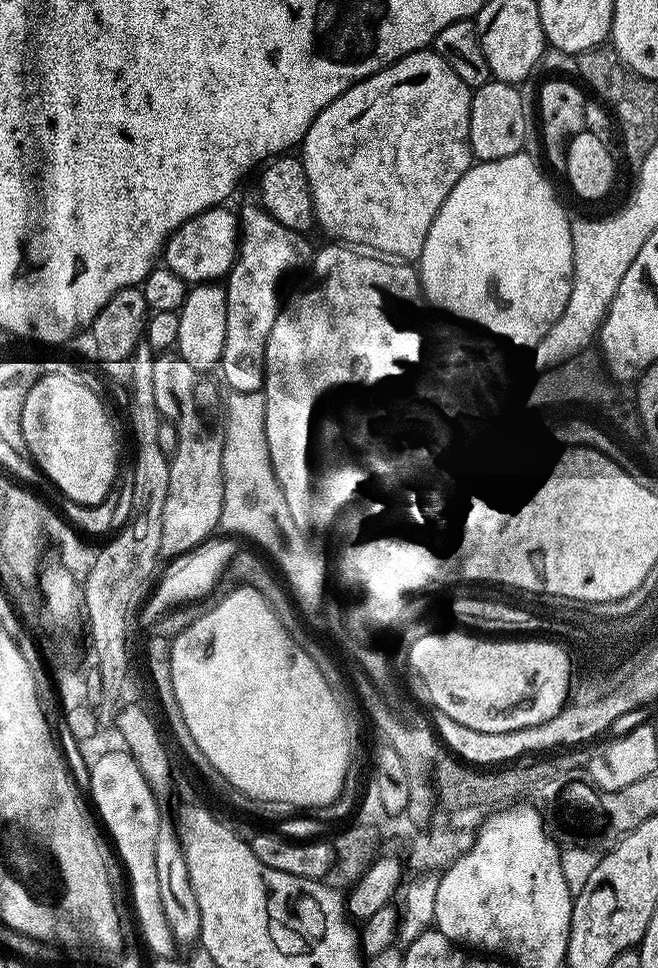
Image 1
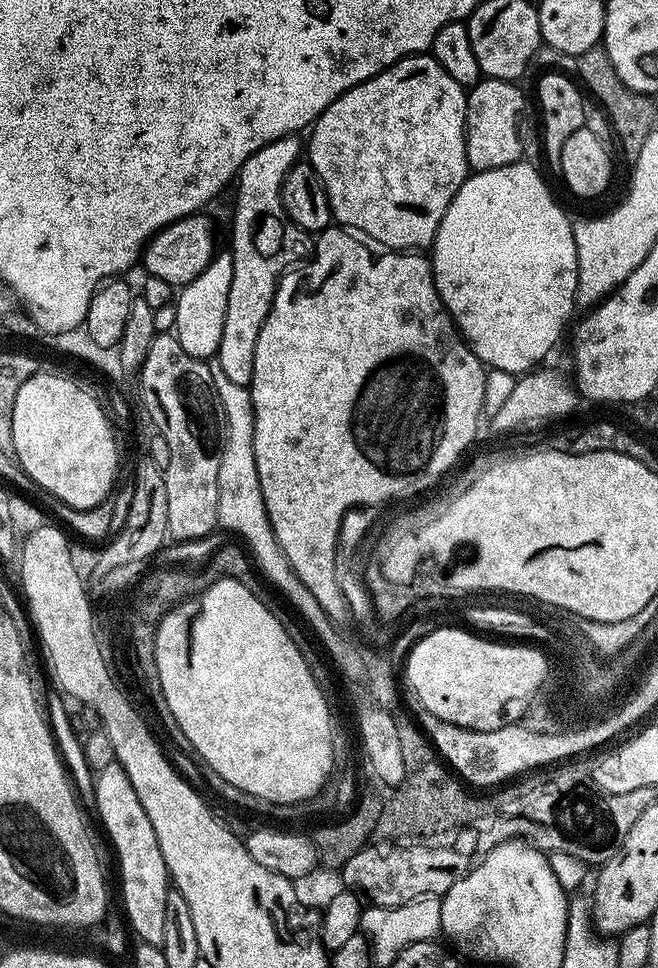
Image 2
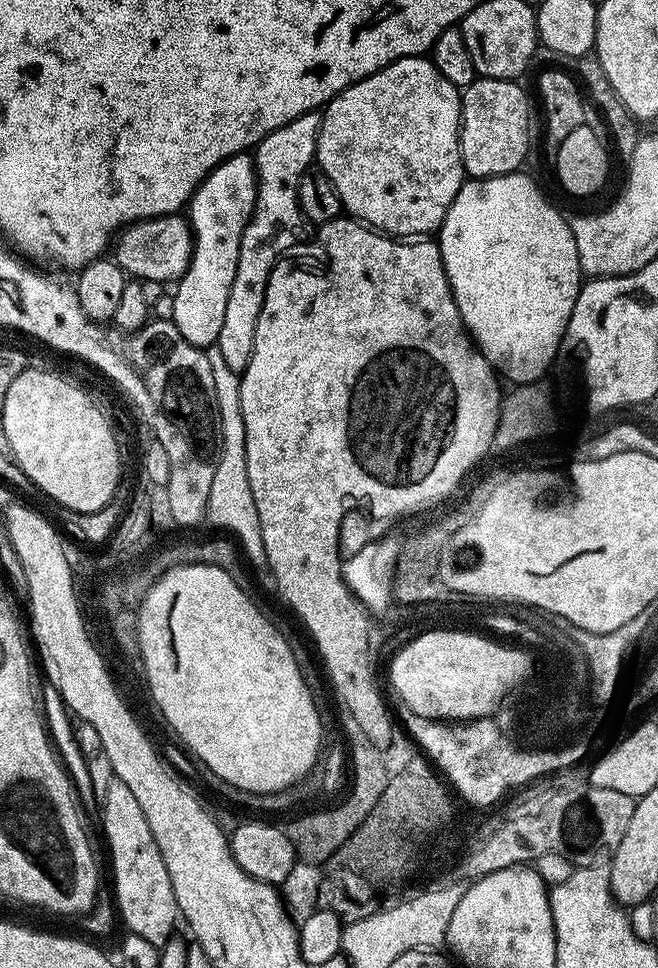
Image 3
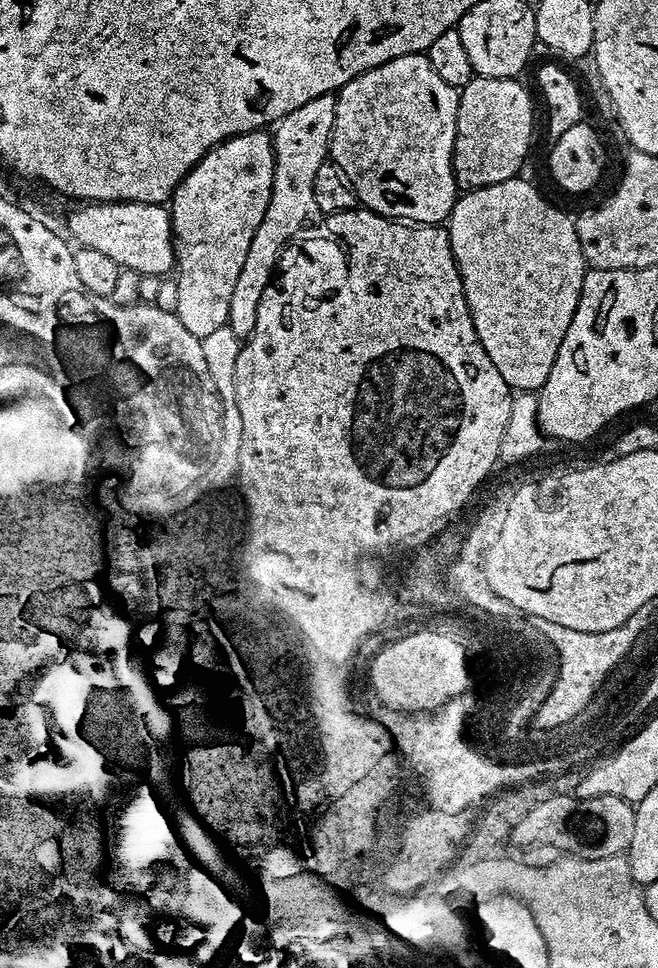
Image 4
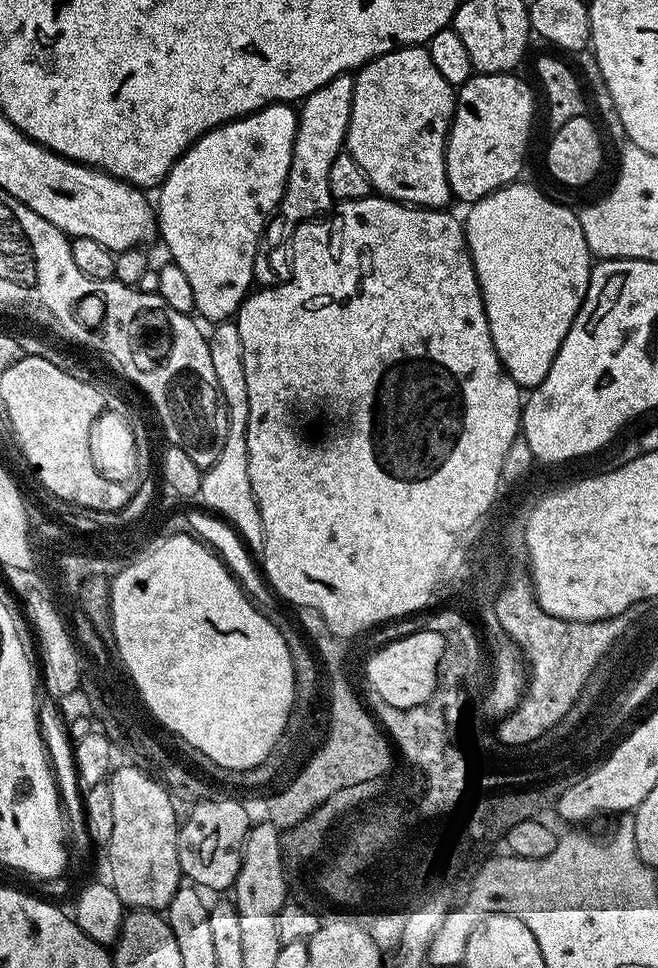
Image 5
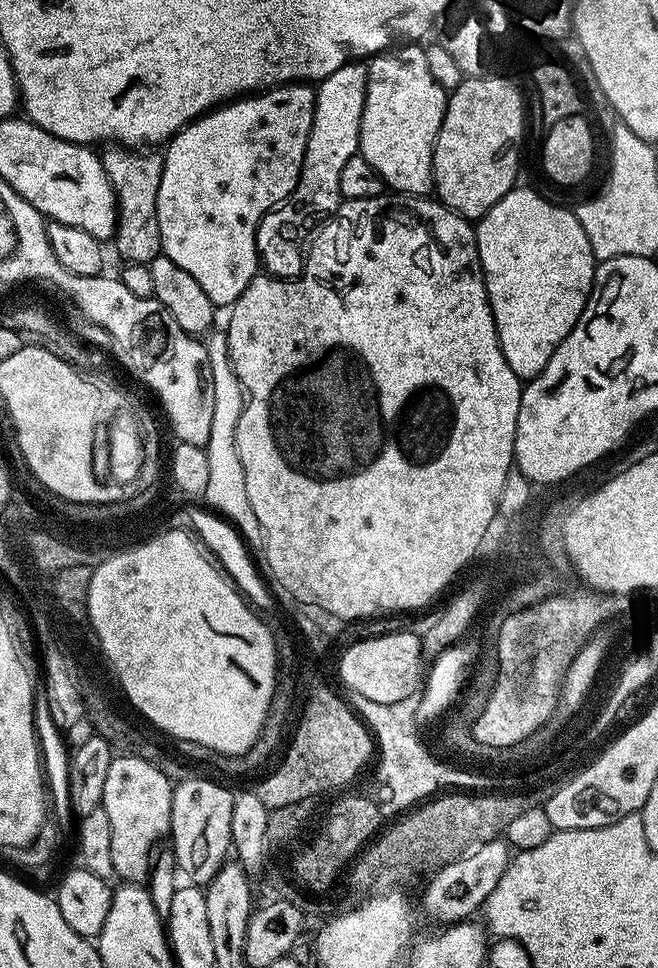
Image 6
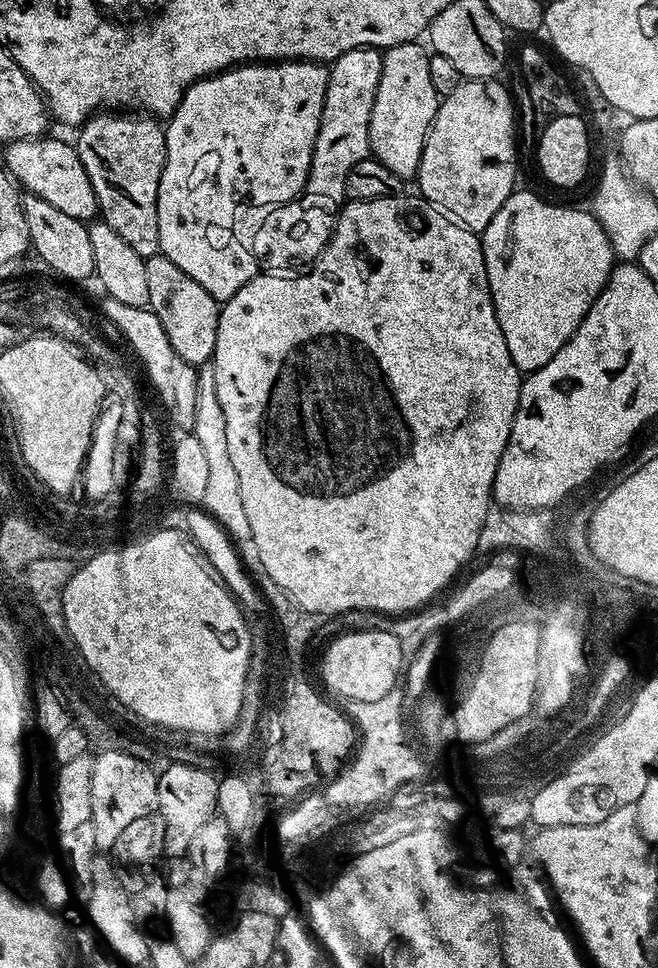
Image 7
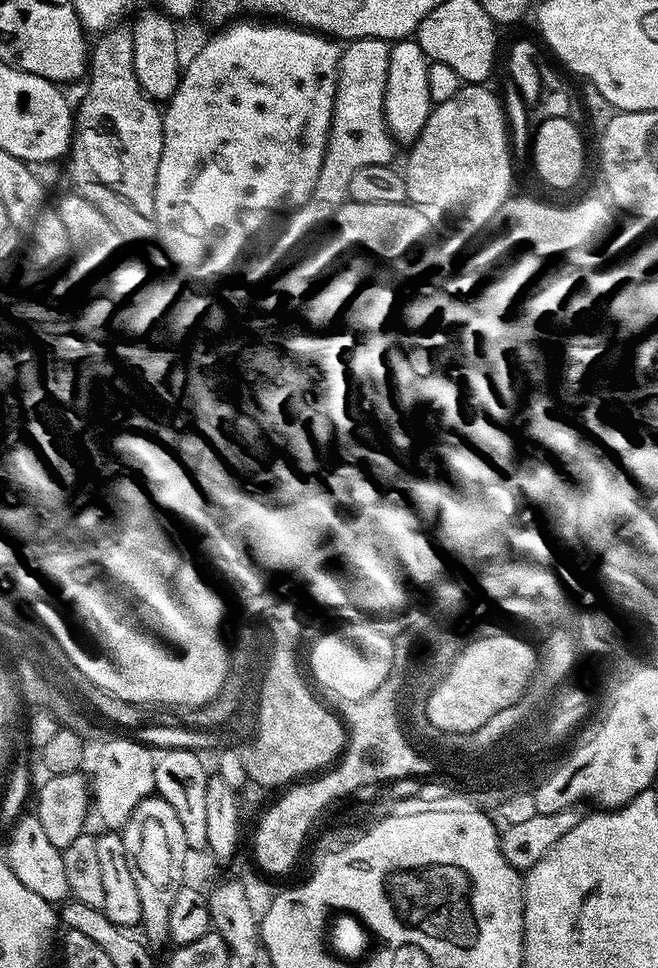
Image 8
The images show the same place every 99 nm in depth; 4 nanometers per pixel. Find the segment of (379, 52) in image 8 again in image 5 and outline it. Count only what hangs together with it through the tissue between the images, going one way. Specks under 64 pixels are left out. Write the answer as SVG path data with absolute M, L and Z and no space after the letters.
M351 75L335 76L326 86L305 96L298 108L294 152L285 194L280 200L279 215L291 222L310 220L331 211L334 201L329 188L331 162L344 147L344 135L350 122L350 106L354 98L354 79Z

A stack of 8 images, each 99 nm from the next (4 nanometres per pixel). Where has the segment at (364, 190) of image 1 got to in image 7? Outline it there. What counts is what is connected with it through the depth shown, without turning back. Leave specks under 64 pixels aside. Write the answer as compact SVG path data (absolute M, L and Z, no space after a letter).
M413 42L383 49L378 94L374 94L374 110L370 110L371 155L405 182L415 177L422 162L424 140L442 99L430 80L430 56L423 47L423 43Z

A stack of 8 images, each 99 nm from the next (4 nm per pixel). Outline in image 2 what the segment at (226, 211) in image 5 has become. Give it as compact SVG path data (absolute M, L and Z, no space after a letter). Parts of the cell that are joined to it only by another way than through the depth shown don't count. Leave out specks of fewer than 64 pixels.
M220 250L213 255L206 270L202 274L198 274L198 278L194 278L189 284L183 285L179 289L174 300L176 310L174 335L176 341L182 346L182 350L186 350L186 354L202 361L215 357L222 342L227 296L230 294L230 282L233 279L232 253L228 250L224 250L224 252Z

